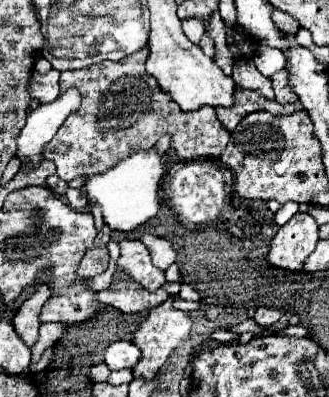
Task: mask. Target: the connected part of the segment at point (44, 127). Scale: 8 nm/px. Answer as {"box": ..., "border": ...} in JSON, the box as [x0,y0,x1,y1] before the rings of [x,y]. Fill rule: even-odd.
{"box":[16,87,80,169],"border":[[[70,87],[68,91],[60,93],[52,103],[40,105],[28,113],[26,125],[20,129],[20,135],[16,139],[16,157],[20,159],[22,167],[34,169],[40,165],[44,145],[50,143],[50,139],[56,135],[60,125],[64,125],[68,115],[76,107],[80,107],[80,99],[80,91],[76,87]]]}

